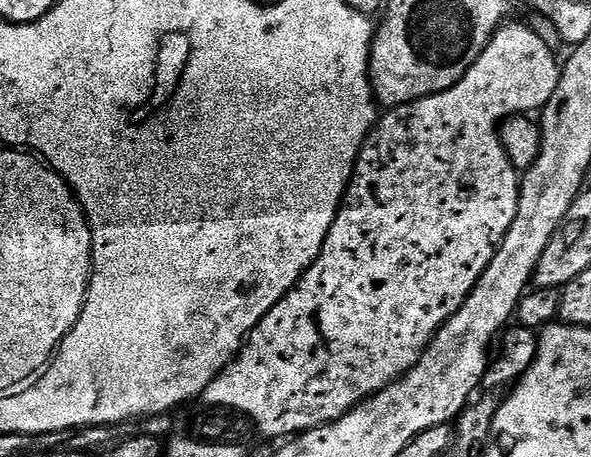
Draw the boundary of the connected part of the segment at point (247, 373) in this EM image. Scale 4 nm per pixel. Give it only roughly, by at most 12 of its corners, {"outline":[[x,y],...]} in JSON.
{"outline":[[508,21],[363,143],[310,269],[203,391],[337,421],[493,261],[497,125],[560,60]]}

